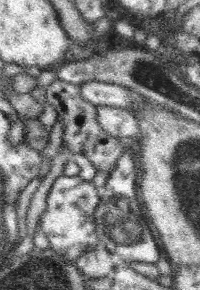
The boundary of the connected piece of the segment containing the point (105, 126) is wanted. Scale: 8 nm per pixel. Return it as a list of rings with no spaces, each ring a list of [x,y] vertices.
[[[97,106],[98,122],[100,127],[112,137],[119,138],[138,138],[138,119],[135,113],[128,109]]]

